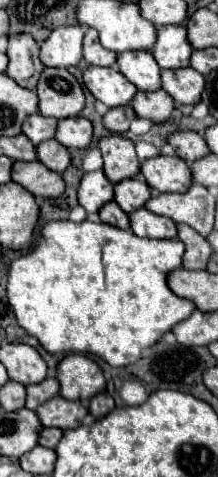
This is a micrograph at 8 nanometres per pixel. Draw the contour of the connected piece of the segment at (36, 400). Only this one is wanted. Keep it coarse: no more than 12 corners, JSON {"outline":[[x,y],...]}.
{"outline":[[55,376],[27,386],[25,408],[35,410],[59,394]]}

